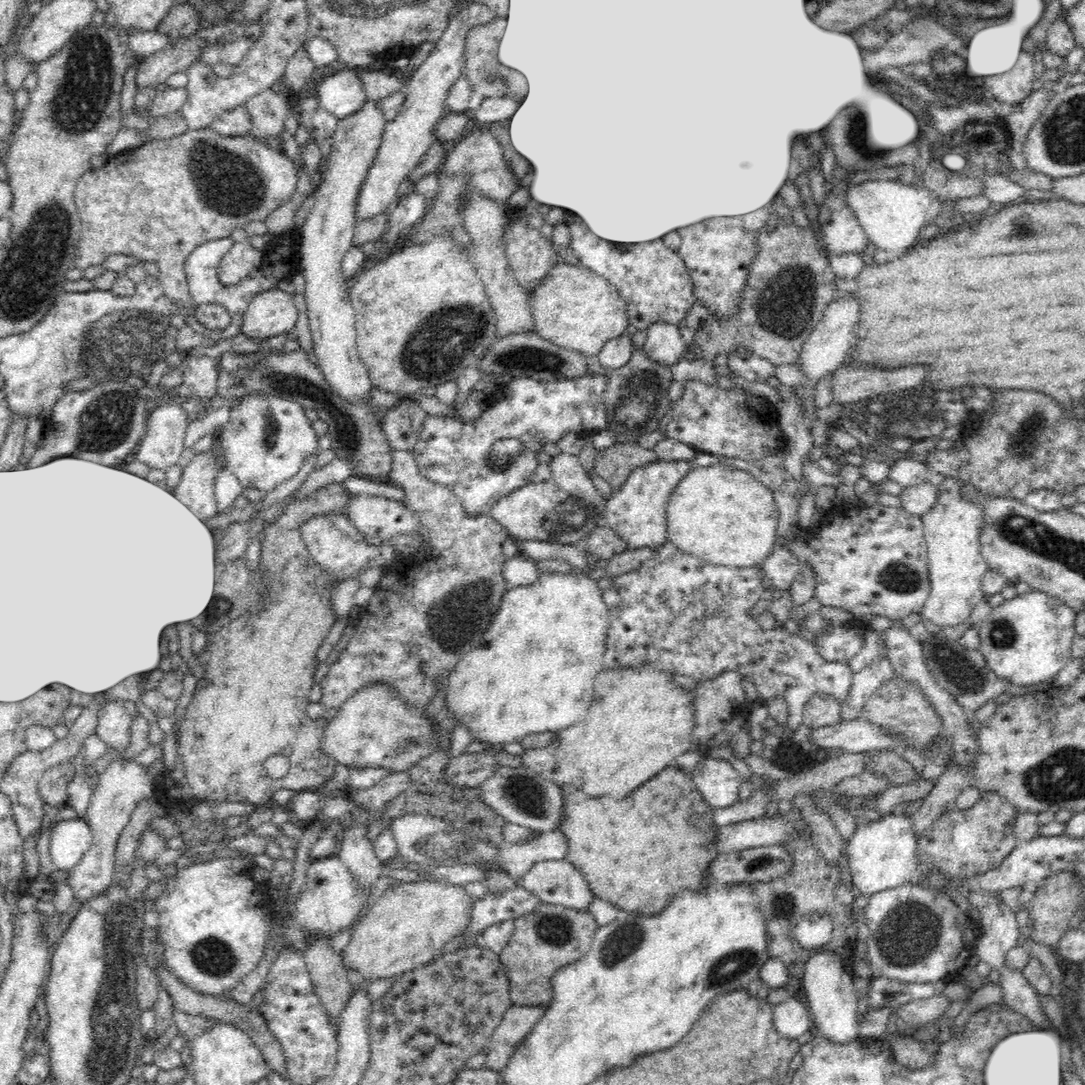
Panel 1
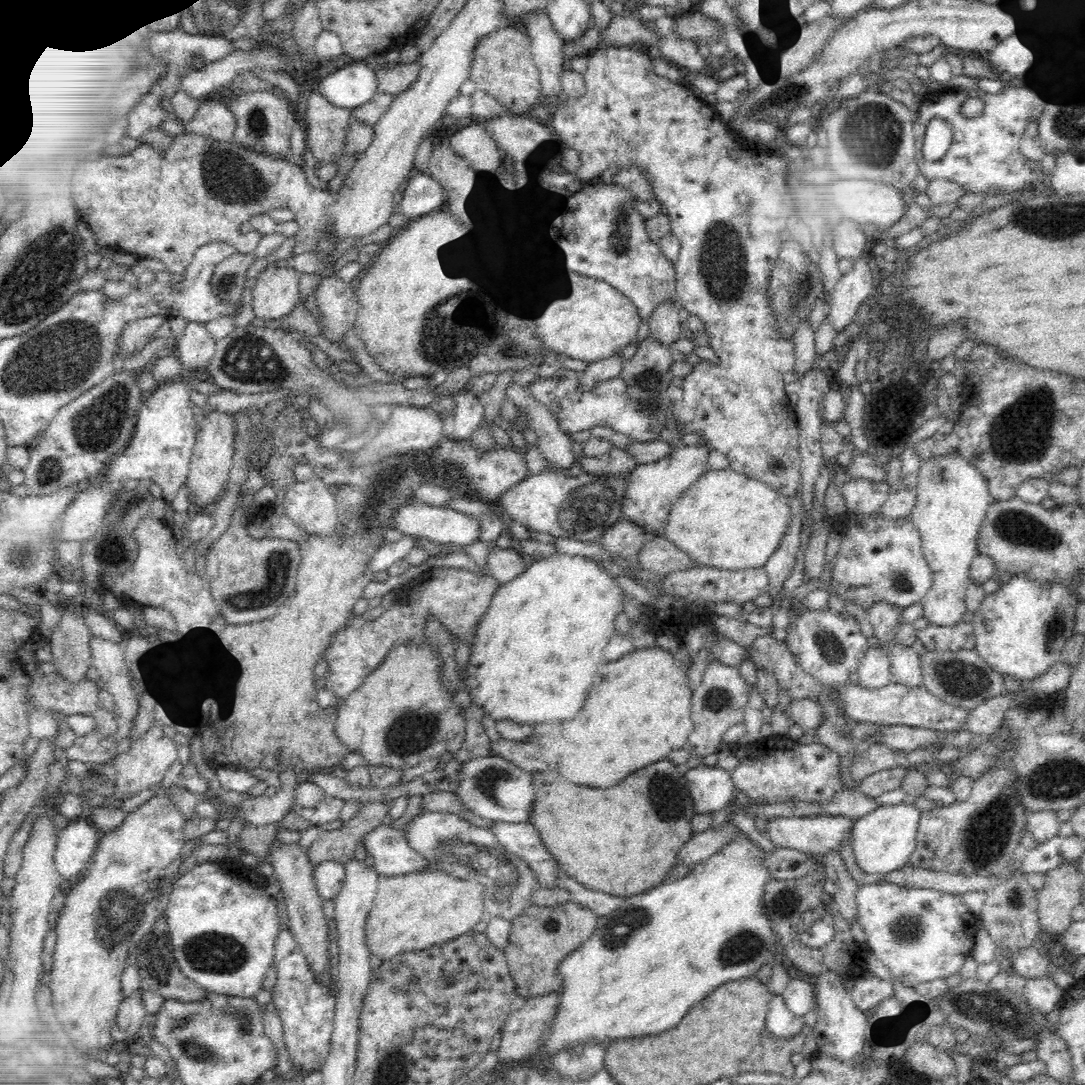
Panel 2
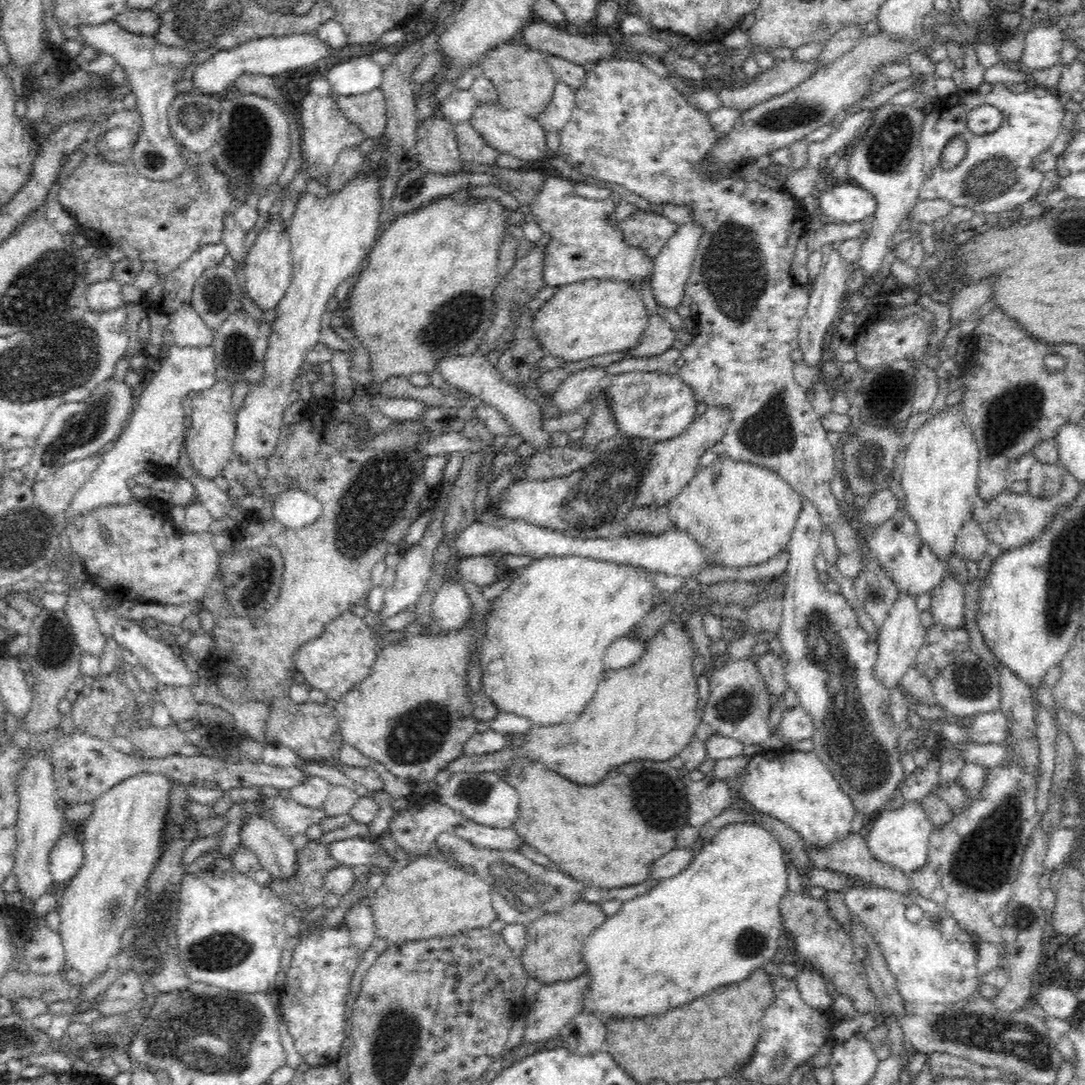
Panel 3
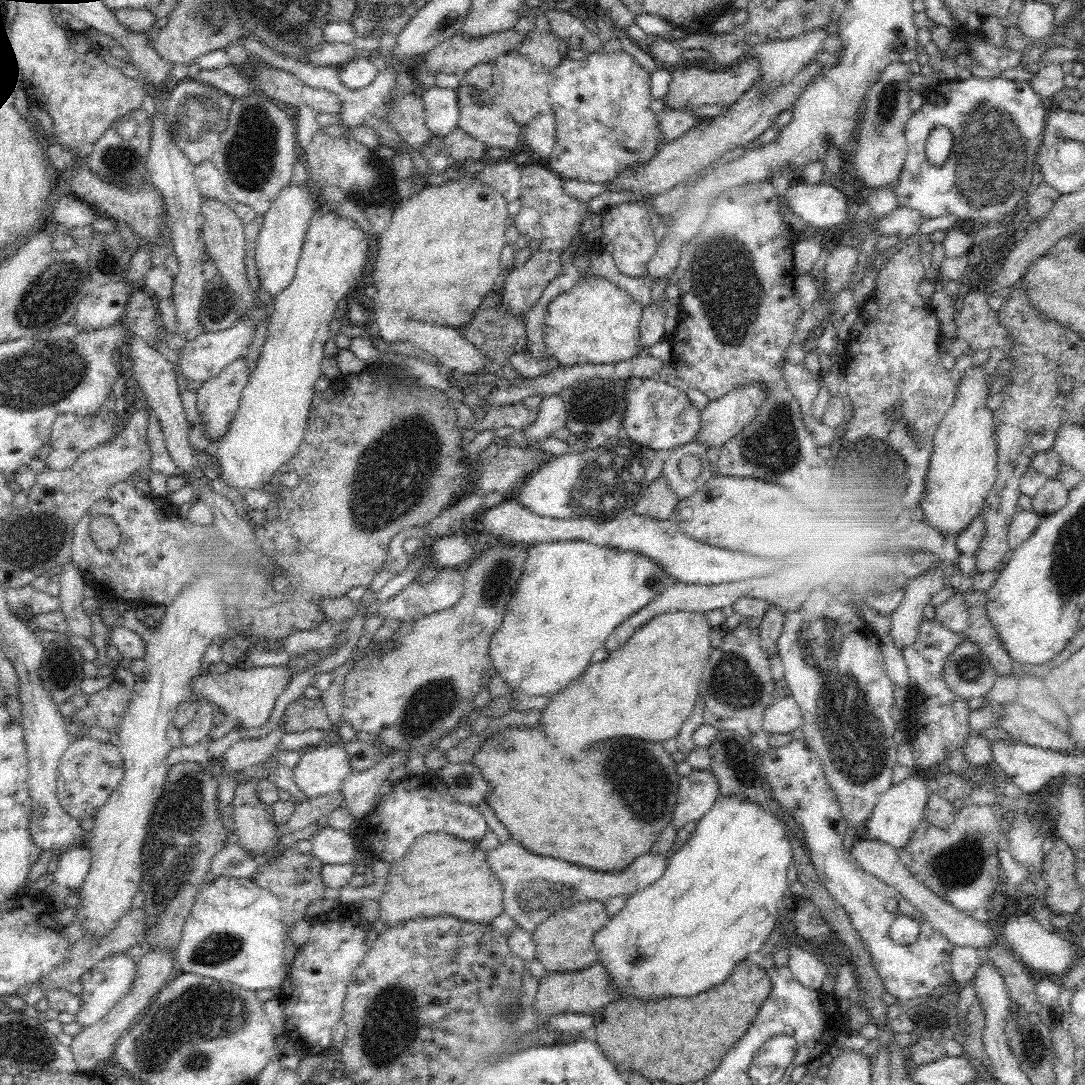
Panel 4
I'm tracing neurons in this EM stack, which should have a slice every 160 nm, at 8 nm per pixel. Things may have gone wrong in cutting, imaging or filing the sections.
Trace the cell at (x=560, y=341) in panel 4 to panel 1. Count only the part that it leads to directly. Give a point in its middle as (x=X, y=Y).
(x=580, y=312)

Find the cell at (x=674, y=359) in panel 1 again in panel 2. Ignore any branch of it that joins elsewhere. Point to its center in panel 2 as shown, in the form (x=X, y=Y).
(x=664, y=322)

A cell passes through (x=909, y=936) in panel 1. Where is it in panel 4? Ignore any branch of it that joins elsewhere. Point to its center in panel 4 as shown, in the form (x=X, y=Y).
(x=794, y=772)

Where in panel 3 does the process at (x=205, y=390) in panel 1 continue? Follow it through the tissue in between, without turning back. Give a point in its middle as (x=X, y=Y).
(x=186, y=326)

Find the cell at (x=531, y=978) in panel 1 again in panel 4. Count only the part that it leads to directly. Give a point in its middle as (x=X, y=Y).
(x=564, y=942)

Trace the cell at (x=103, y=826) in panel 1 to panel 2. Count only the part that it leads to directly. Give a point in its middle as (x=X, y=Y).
(x=146, y=763)

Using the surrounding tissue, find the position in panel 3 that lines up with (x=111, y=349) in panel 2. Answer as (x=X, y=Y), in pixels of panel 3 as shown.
(x=108, y=347)

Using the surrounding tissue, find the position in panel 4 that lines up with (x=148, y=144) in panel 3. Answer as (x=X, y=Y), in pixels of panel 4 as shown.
(x=158, y=139)

